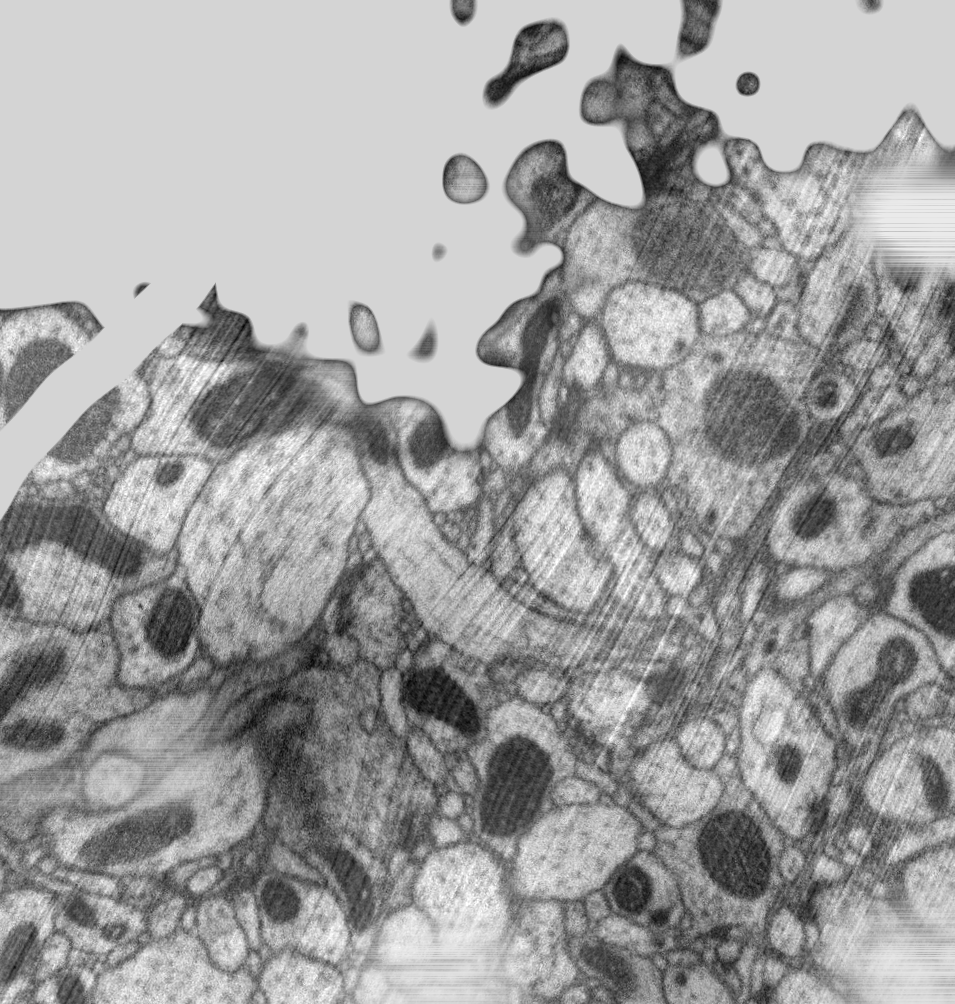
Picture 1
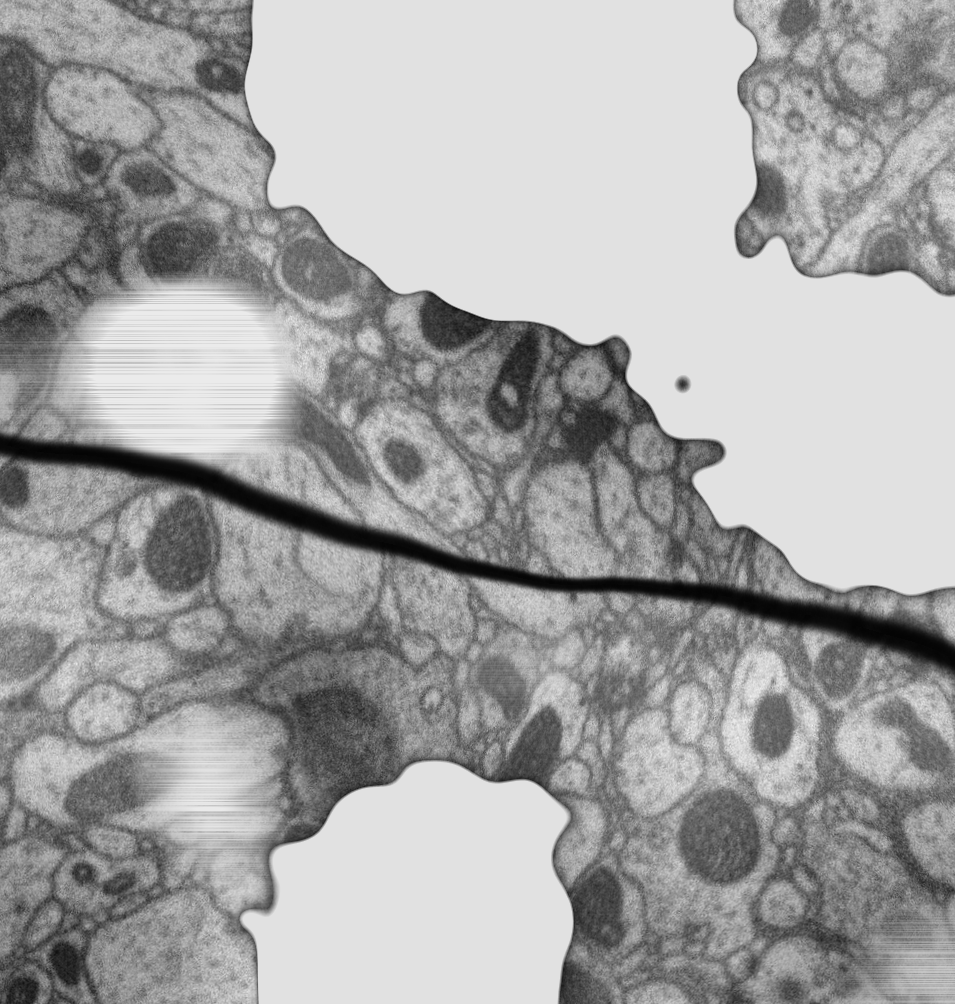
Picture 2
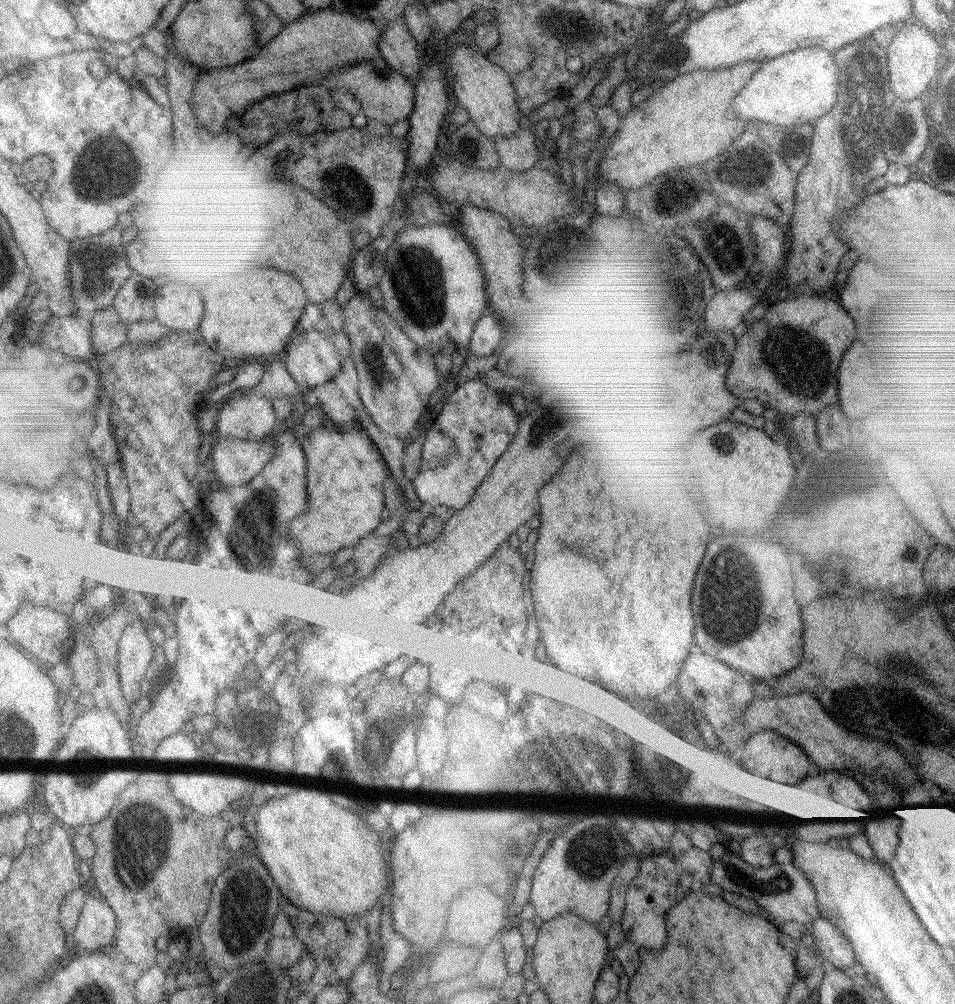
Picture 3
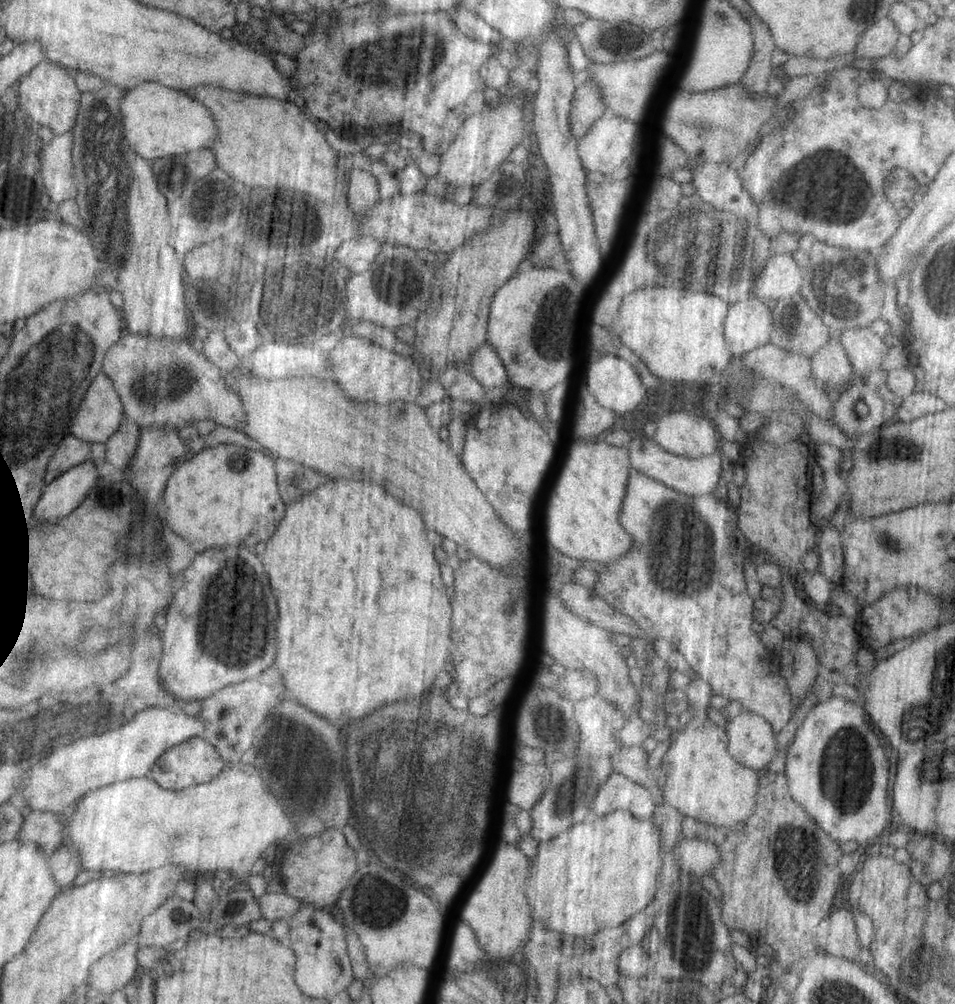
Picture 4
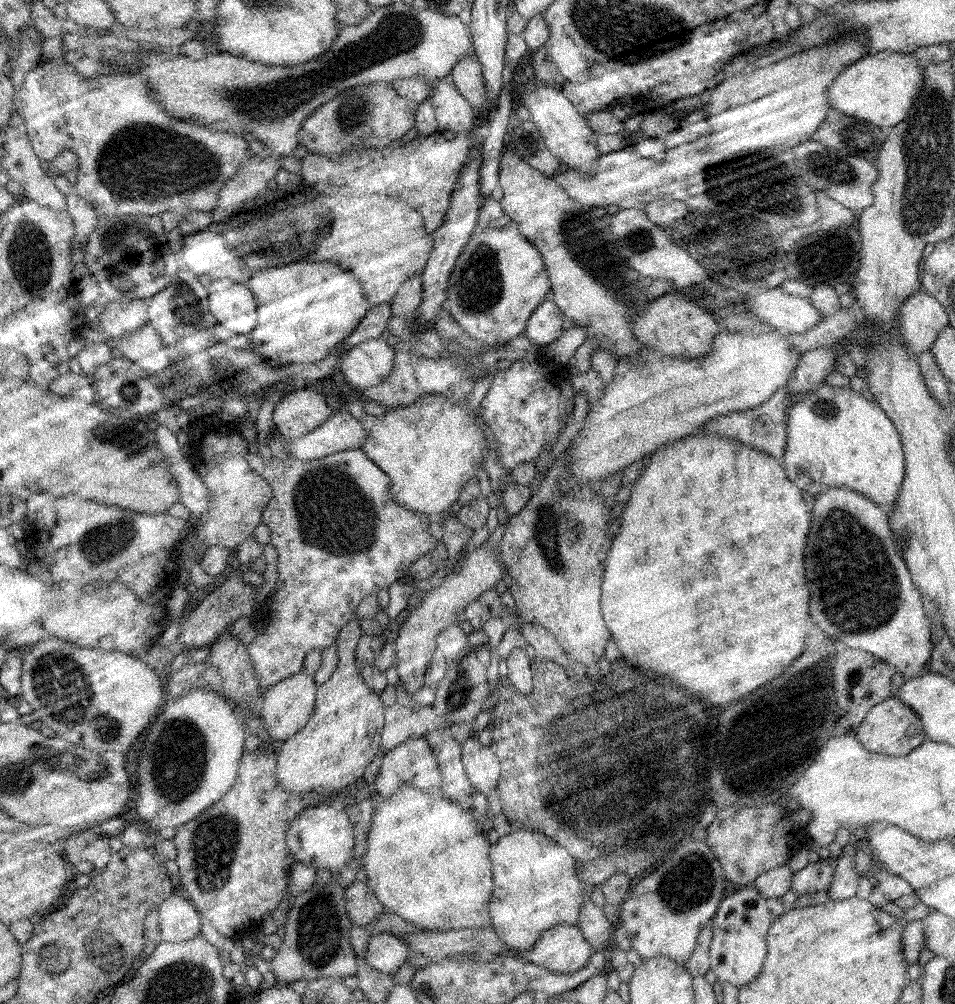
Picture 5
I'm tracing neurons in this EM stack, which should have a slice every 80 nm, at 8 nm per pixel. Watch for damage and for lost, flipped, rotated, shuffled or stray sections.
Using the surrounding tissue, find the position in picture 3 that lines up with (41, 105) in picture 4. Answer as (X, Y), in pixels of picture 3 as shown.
(922, 66)

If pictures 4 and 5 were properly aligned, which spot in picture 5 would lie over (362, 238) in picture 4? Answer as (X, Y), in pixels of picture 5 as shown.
(665, 198)

